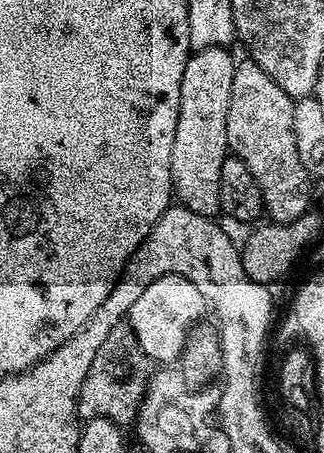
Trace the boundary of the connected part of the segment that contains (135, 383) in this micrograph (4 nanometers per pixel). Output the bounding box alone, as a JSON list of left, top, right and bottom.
[78,323,152,424]

